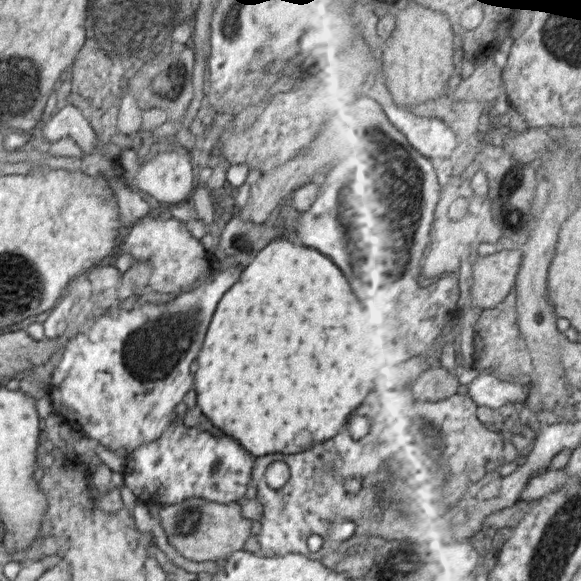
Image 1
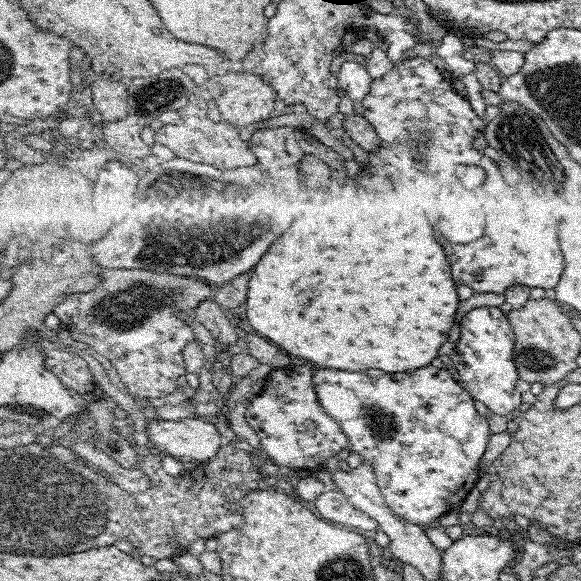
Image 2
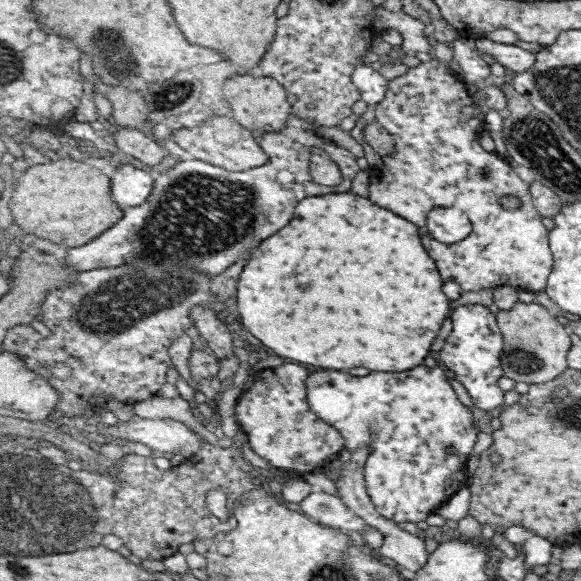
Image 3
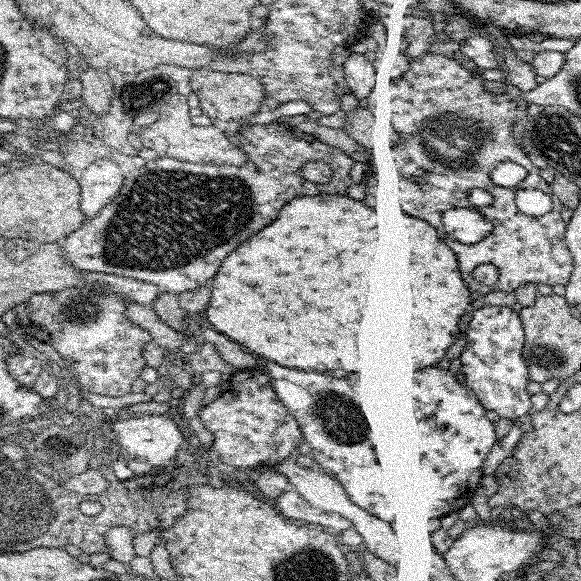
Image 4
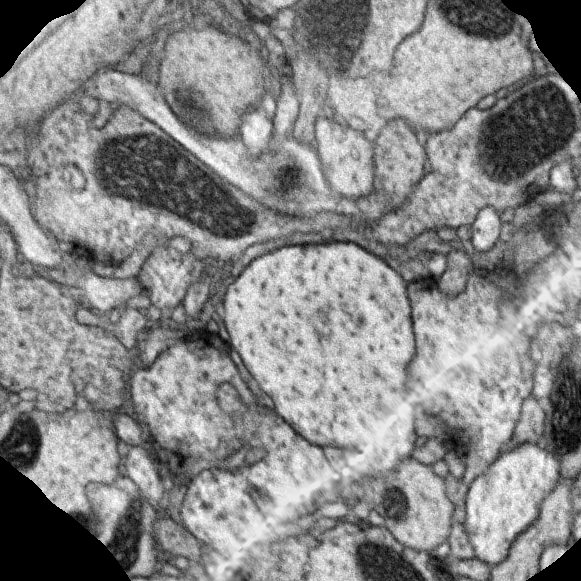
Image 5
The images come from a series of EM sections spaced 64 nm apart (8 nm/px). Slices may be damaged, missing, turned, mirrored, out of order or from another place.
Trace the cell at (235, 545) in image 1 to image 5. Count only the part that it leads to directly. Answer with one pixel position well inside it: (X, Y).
(411, 502)

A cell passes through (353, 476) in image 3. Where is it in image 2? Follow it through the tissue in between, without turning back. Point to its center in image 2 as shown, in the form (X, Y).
(409, 544)

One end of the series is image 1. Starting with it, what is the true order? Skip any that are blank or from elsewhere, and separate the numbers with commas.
1, 4, 2, 3, 5

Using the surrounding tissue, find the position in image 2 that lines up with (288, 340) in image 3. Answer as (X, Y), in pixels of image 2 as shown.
(300, 340)

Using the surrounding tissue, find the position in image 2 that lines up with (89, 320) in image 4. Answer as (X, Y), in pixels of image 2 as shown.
(130, 320)

